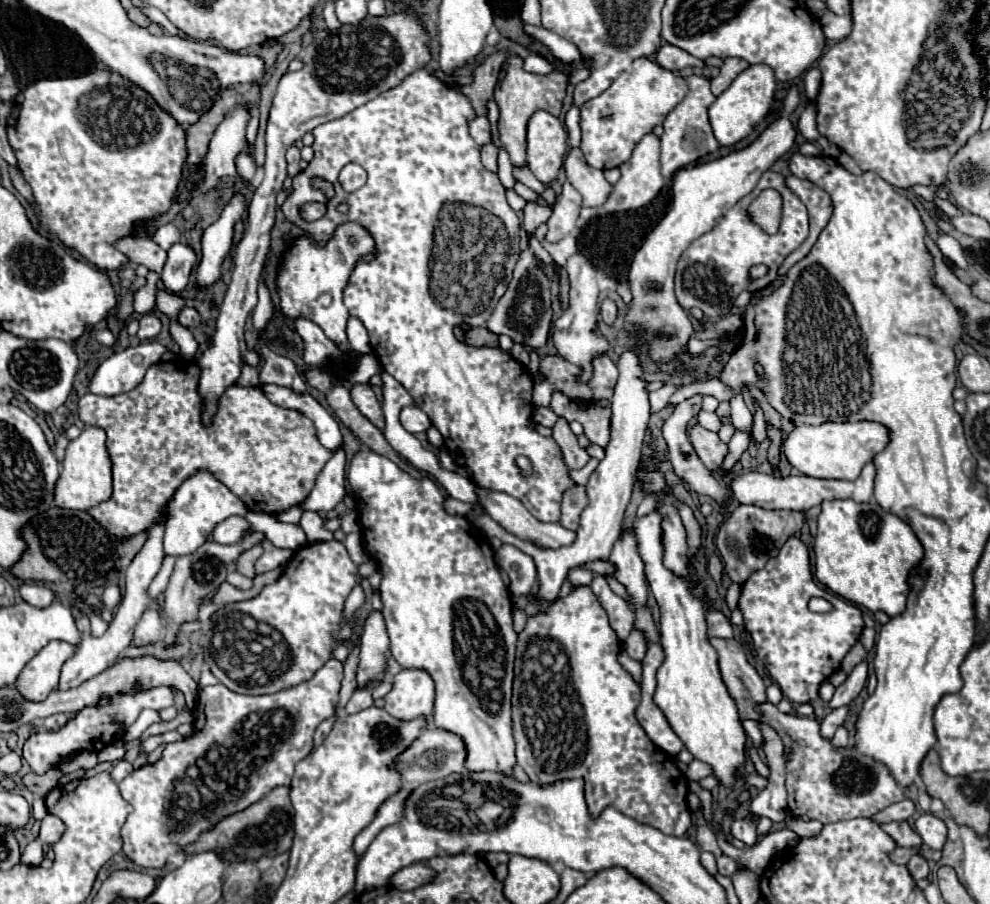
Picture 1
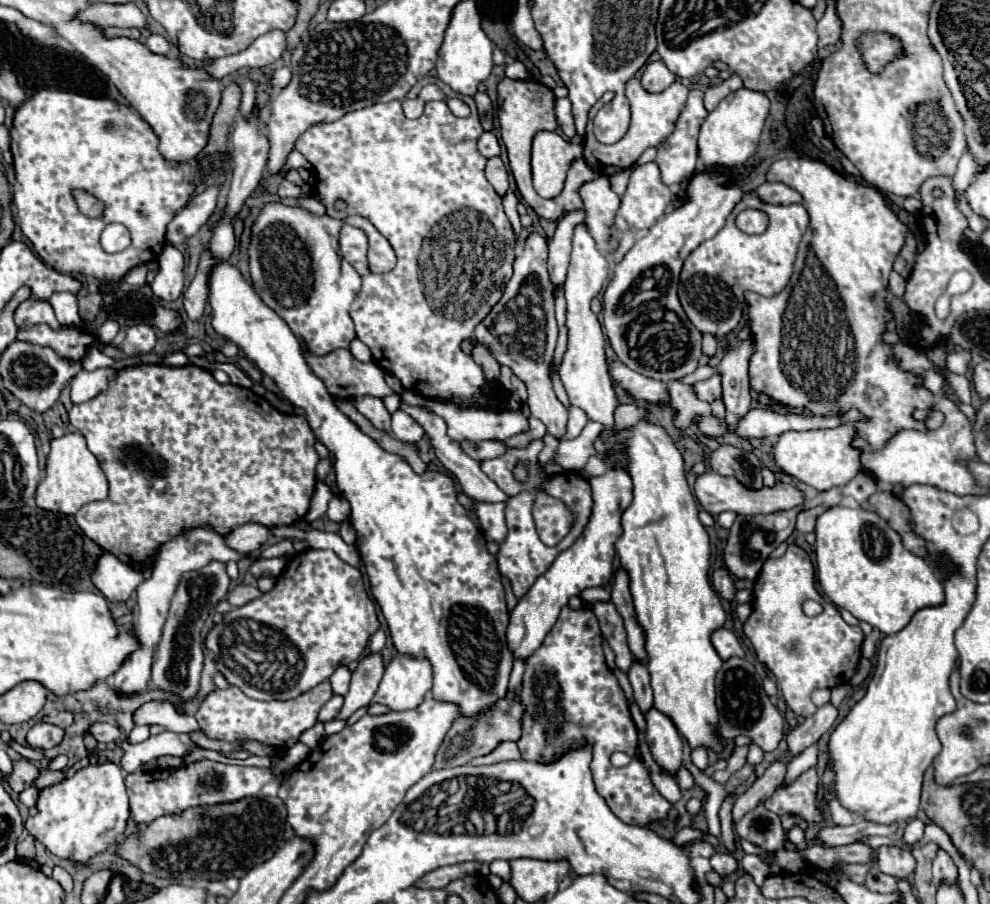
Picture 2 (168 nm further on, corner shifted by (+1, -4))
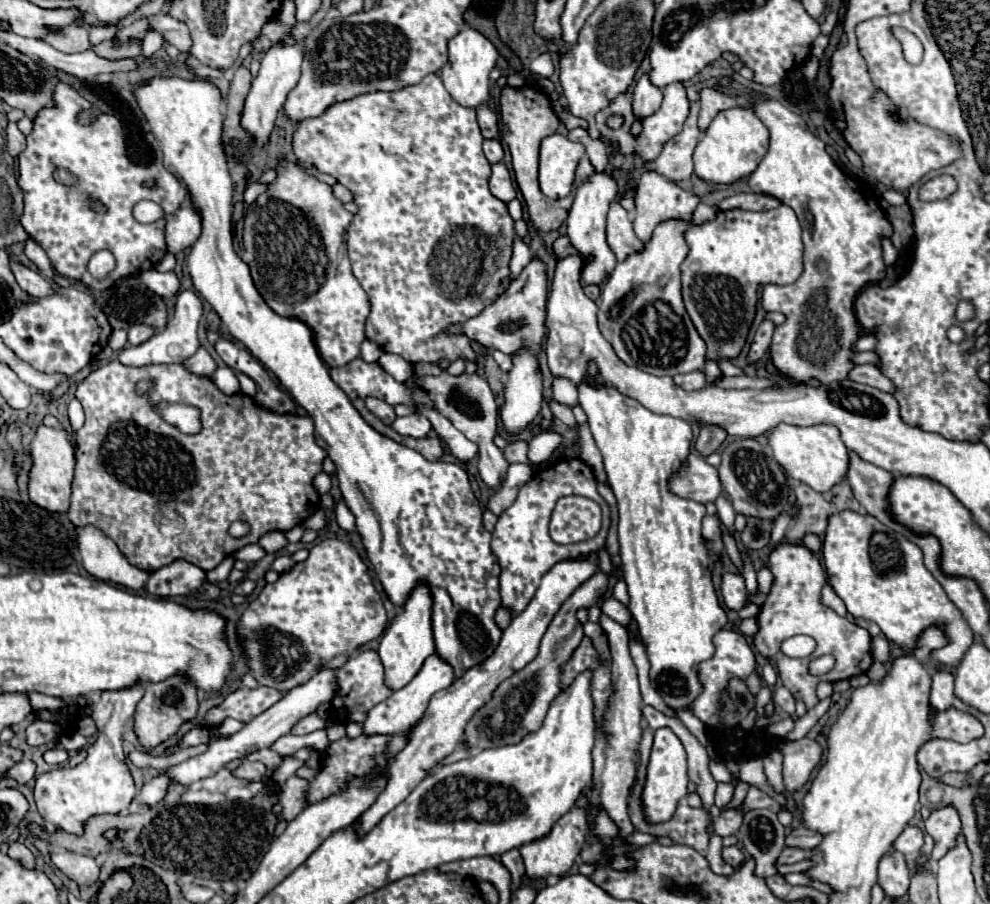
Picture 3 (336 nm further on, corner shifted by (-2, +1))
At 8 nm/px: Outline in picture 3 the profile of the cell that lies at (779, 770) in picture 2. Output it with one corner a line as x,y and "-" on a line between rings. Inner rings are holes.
740,806
736,808
730,808
726,812
722,812
716,820
714,820
714,832
720,834
720,836
730,836
730,834
736,834
740,824
744,820
744,812

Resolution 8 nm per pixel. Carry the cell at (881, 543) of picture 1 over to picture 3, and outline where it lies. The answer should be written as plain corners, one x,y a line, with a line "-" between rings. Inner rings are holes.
842,510
828,518
822,554
828,582
854,618
876,622
888,640
908,650
914,648
918,634
926,626
942,624
946,626
950,644
932,656
946,666
958,666
974,634
940,582
924,566
920,548
904,534
894,532
870,514
862,516
854,510

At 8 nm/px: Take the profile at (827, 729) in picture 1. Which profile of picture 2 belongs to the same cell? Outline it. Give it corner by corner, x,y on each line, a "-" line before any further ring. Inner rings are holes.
811,745
809,749
805,749
801,755
797,755
789,765
787,765
787,773
783,779
783,785
793,783
801,773
805,773
807,769
811,769
817,763
817,745

